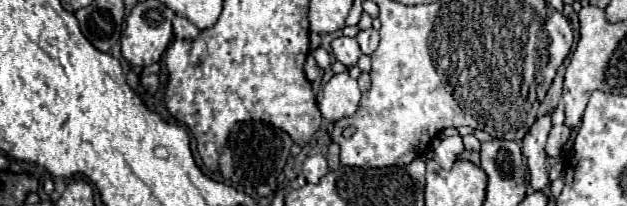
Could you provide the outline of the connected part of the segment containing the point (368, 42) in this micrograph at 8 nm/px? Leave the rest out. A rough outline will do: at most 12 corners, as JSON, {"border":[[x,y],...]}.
{"border":[[373,27],[357,33],[357,41],[365,55],[379,45],[379,33]]}

